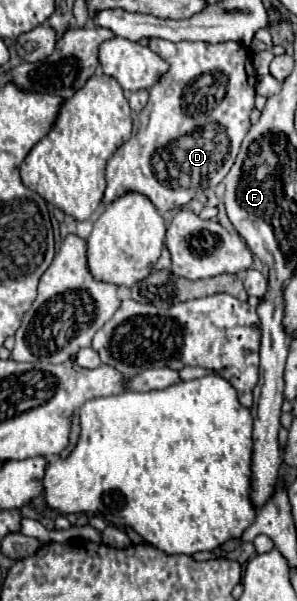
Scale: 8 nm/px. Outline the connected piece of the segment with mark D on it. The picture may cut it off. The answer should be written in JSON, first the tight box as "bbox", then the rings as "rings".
{"bbox":[104,39,256,211],"rings":[[[150,39],[150,49],[158,53],[166,63],[170,63],[170,69],[150,89],[146,107],[134,115],[132,137],[124,145],[120,145],[108,159],[108,187],[104,193],[104,203],[114,201],[126,191],[138,191],[144,193],[158,211],[168,211],[190,203],[194,195],[202,193],[208,187],[216,187],[228,175],[240,151],[240,143],[250,129],[250,113],[254,109],[256,95],[256,71],[252,67],[250,51],[234,41],[208,45]]]}

